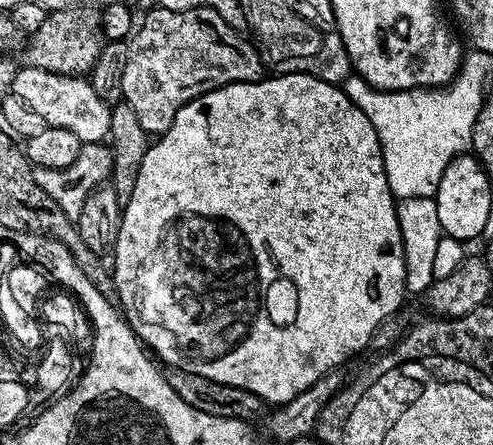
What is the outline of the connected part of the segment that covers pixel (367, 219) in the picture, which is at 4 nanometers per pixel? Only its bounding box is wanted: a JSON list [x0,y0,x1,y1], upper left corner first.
[111,71,407,407]

